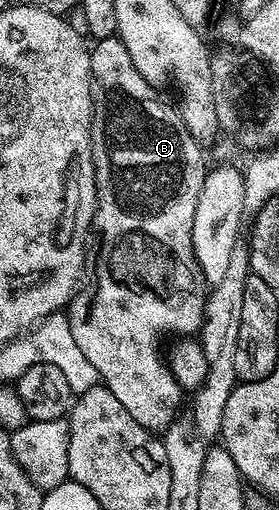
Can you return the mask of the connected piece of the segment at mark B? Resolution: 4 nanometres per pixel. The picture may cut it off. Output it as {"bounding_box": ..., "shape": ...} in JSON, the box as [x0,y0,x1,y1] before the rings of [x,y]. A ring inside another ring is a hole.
{"bounding_box":[67,37,207,433],"shape":[[[116,37],[112,39],[98,39],[92,44],[89,52],[89,60],[91,61],[91,77],[93,78],[93,128],[91,129],[91,141],[93,142],[93,168],[95,169],[95,185],[97,186],[97,211],[93,214],[93,227],[101,234],[101,244],[97,247],[97,256],[92,256],[91,271],[93,267],[93,287],[97,292],[93,296],[74,294],[69,300],[67,314],[69,316],[69,324],[71,325],[71,335],[75,337],[75,345],[79,345],[83,357],[87,357],[87,361],[91,361],[91,365],[95,365],[97,370],[97,378],[104,386],[109,388],[111,393],[115,393],[119,405],[123,405],[123,409],[127,409],[127,413],[131,413],[131,417],[135,417],[135,421],[139,421],[139,425],[143,425],[149,431],[154,433],[164,432],[177,417],[177,412],[182,406],[183,390],[175,380],[166,364],[163,362],[162,354],[157,353],[157,334],[160,331],[178,331],[178,336],[192,336],[194,333],[200,332],[201,322],[205,320],[205,301],[206,292],[201,292],[203,288],[203,280],[195,266],[193,257],[193,242],[191,241],[191,225],[195,217],[195,205],[199,205],[199,189],[203,189],[203,181],[207,174],[207,166],[205,167],[205,159],[201,156],[203,151],[202,144],[195,141],[195,137],[191,137],[191,133],[187,129],[187,125],[183,125],[180,110],[176,106],[173,107],[169,103],[164,103],[157,96],[158,88],[143,77],[143,73],[139,73],[139,69],[135,69],[135,61],[131,61],[131,53],[127,53],[127,45],[123,45],[123,41]]]}

